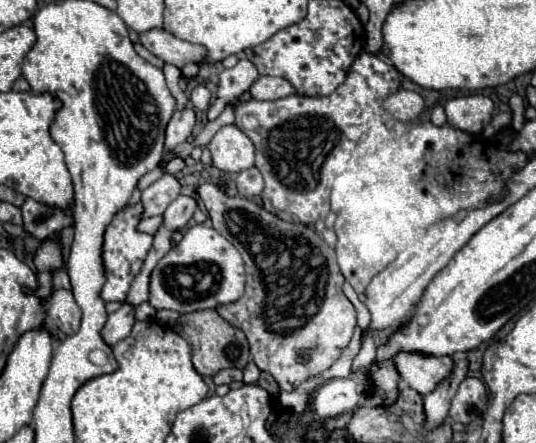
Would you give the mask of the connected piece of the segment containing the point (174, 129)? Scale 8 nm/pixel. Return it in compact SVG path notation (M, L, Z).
M184 107L182 111L174 111L168 127L166 127L166 149L172 149L184 143L194 129L196 111L192 107Z

